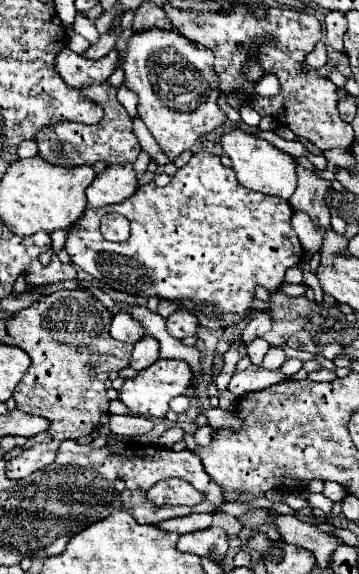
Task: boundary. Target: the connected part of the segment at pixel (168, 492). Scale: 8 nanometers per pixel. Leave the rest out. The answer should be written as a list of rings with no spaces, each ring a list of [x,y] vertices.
[[[173,477],[153,485],[147,491],[147,499],[155,505],[197,505],[203,497],[190,483]]]

